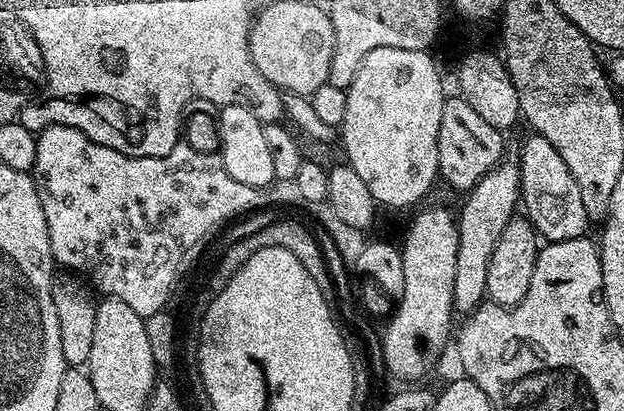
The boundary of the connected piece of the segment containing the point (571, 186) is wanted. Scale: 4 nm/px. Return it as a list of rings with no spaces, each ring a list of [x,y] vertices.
[[[529,135],[525,141],[525,150],[519,156],[521,166],[521,200],[527,219],[537,230],[538,238],[550,241],[566,241],[586,236],[591,222],[587,215],[587,207],[583,207],[583,194],[579,191],[579,183],[567,171],[567,163],[547,143],[547,139]]]

